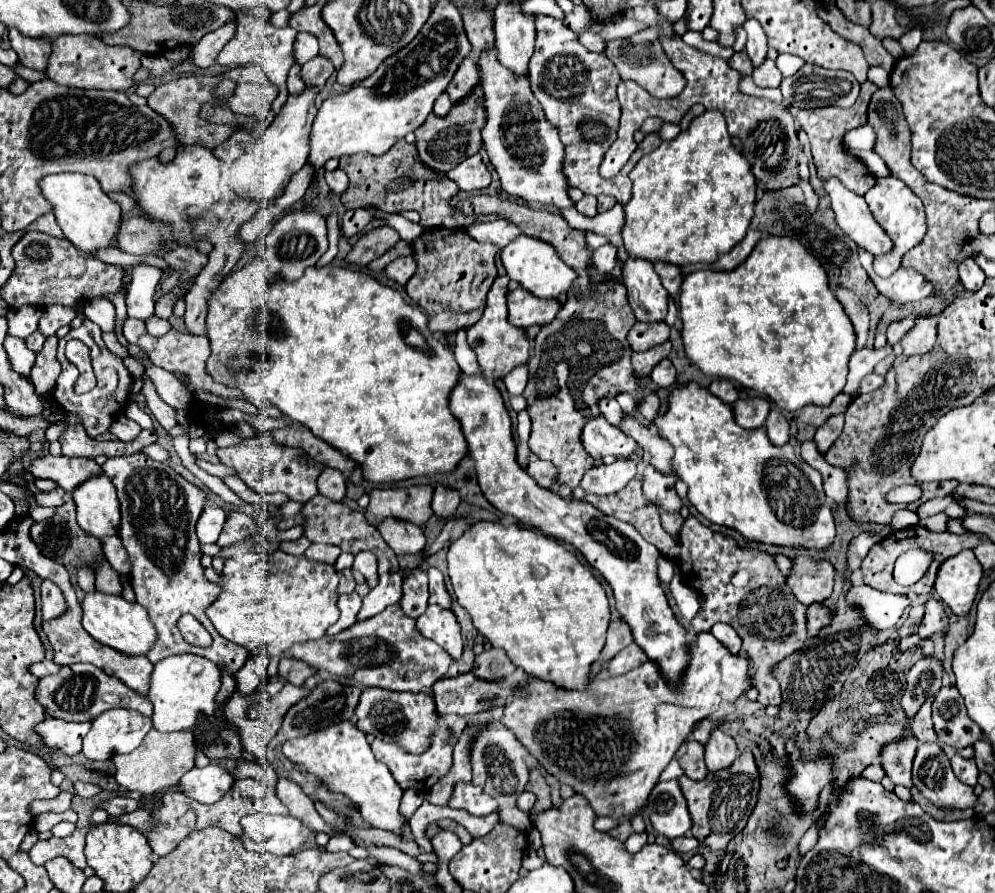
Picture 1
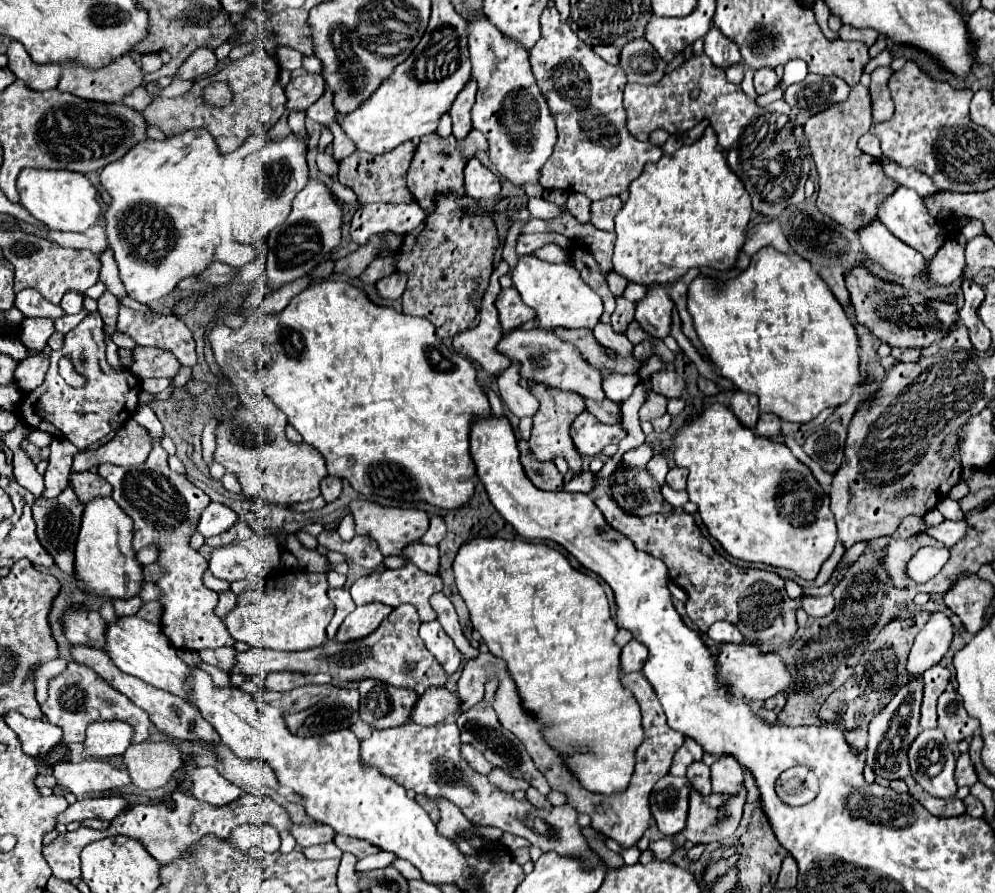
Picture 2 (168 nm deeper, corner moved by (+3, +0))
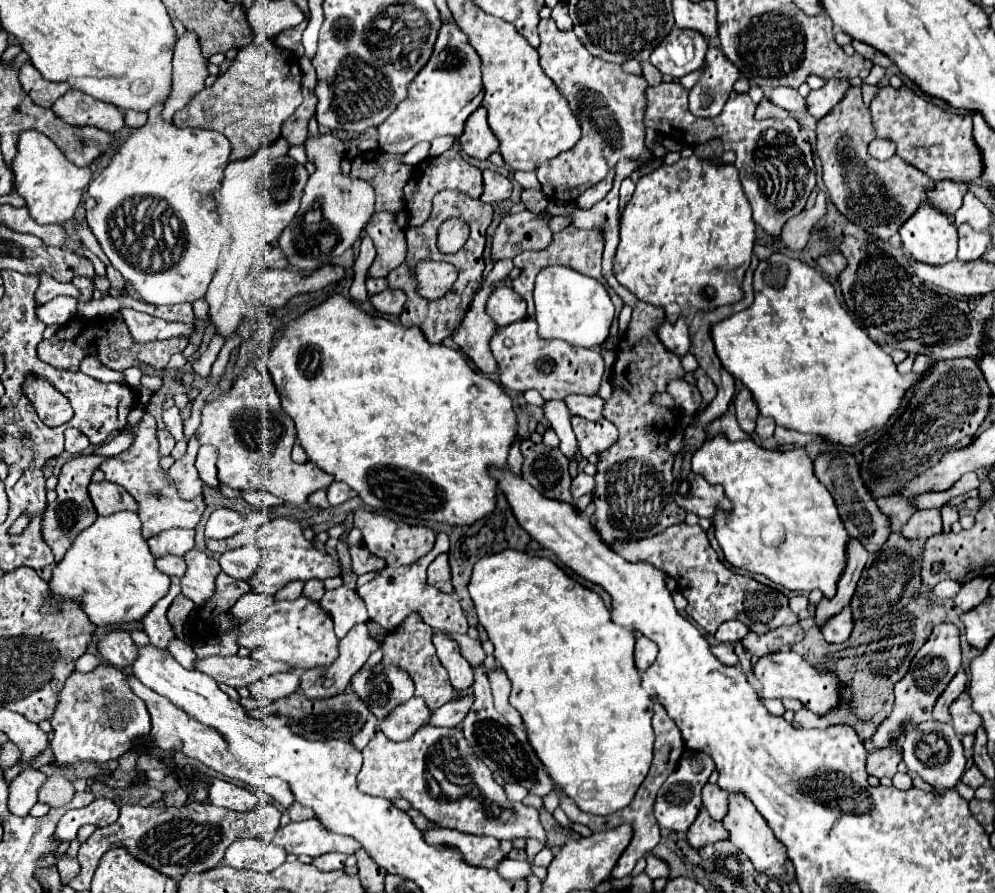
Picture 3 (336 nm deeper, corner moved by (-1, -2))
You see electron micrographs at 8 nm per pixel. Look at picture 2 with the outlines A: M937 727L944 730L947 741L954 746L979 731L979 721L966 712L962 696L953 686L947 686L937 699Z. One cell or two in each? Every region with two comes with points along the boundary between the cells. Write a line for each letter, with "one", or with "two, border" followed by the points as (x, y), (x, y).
A: one

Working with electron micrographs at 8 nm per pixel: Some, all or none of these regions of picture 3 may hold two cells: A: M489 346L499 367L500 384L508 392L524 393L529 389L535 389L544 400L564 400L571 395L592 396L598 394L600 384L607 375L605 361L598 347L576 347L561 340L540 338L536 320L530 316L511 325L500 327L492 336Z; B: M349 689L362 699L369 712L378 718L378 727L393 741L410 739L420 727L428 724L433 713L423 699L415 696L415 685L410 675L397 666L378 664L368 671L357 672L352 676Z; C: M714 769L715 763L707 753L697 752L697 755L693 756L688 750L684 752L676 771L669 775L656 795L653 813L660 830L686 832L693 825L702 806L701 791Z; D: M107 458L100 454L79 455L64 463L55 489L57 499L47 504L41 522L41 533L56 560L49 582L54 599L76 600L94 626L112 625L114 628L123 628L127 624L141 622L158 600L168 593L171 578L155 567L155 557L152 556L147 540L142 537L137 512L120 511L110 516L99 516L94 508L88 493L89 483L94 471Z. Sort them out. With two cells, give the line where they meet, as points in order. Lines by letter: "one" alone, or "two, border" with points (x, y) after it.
A: one
B: two, border (414, 696), (402, 702), (378, 723)
C: one
D: two, border (99, 516), (71, 543), (63, 557), (56, 561)

